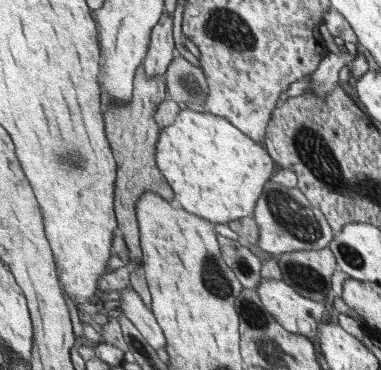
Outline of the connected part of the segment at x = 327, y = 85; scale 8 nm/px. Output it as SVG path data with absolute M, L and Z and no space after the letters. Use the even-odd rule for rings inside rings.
M341 49L342 54L329 53L323 58L318 67L318 71L312 73L311 85L315 93L320 97L326 97L330 91L336 89L339 83L339 71L343 67L351 66L356 56L351 56L345 49Z

